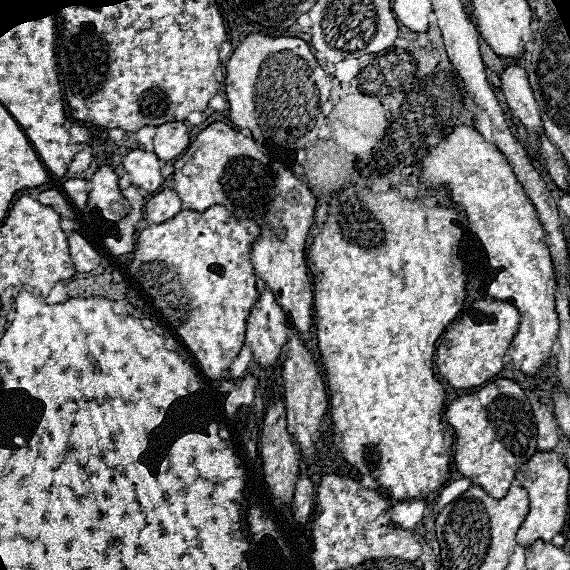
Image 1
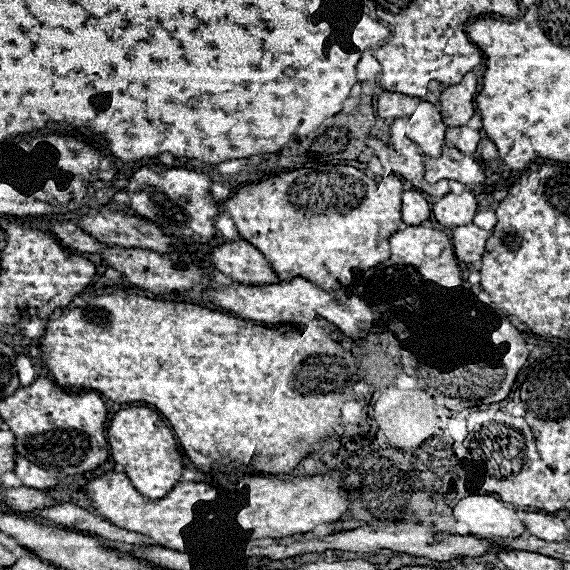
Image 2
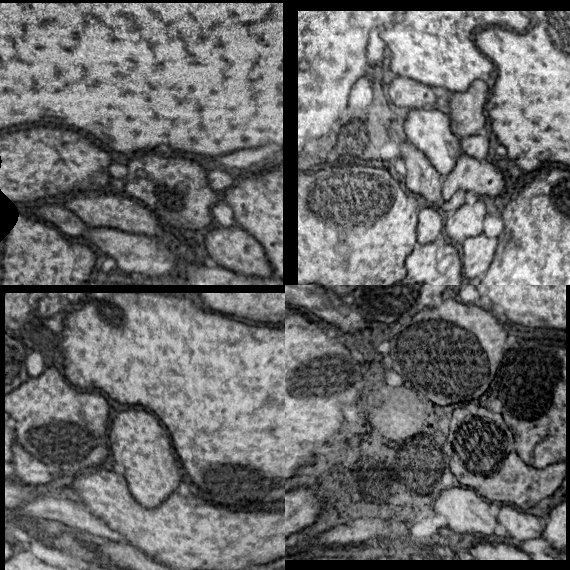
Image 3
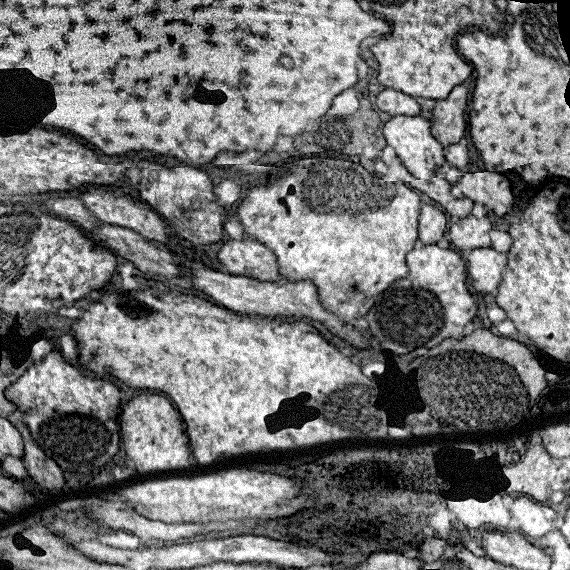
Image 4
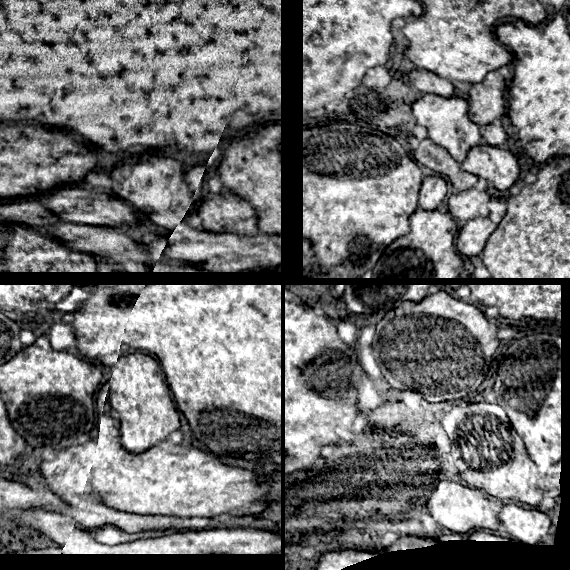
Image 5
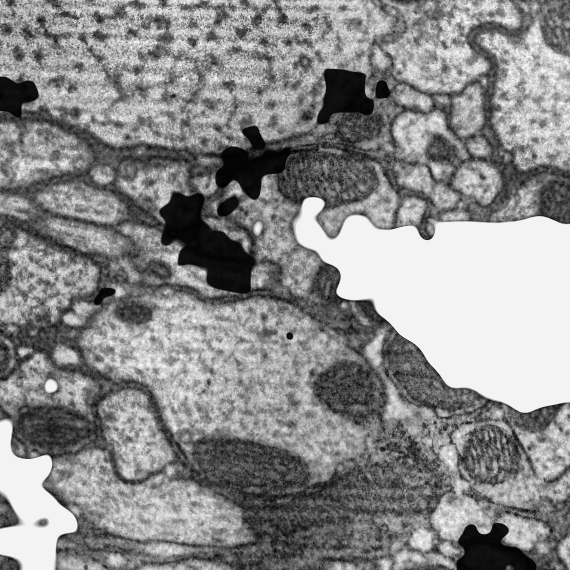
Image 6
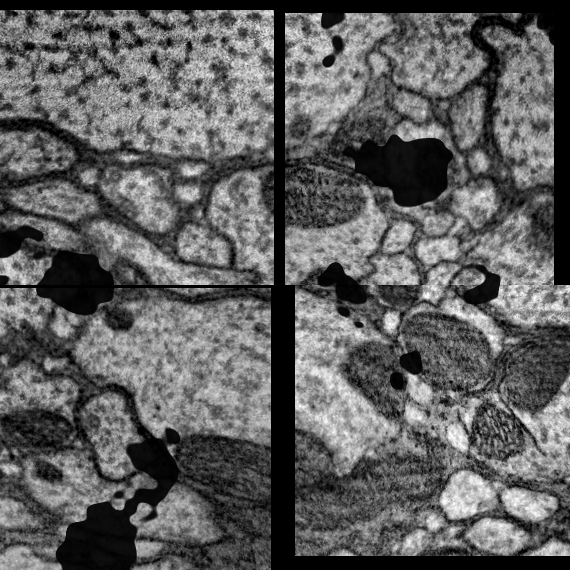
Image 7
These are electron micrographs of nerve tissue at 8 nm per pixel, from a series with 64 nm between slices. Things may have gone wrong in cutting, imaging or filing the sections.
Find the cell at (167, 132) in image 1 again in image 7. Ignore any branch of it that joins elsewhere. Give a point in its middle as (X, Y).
(436, 283)

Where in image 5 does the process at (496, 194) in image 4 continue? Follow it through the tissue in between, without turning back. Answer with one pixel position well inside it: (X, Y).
(500, 167)

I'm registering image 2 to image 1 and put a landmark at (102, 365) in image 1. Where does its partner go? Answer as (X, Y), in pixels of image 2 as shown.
(284, 76)

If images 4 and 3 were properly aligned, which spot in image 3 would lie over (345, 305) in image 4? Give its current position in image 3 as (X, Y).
(331, 286)

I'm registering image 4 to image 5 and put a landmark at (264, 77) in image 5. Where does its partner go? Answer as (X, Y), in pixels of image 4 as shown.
(258, 110)

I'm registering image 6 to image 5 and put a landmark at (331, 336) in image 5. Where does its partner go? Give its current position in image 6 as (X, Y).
(341, 349)

